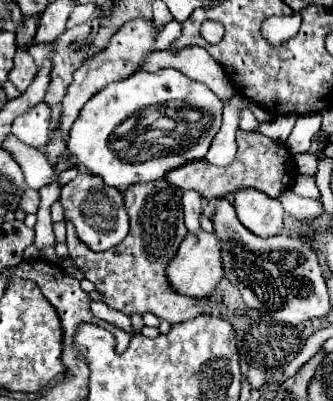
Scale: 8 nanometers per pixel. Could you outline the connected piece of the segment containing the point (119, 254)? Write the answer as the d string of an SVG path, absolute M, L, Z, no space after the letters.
M155 180L149 184L135 184L125 194L125 206L131 220L131 232L127 238L107 252L91 252L77 240L73 224L67 220L67 246L73 264L95 284L95 290L103 296L103 302L127 316L151 312L171 324L185 322L205 312L207 300L193 300L191 296L177 296L165 280L165 268L175 256L187 228L183 224L181 196L183 192L167 180Z

